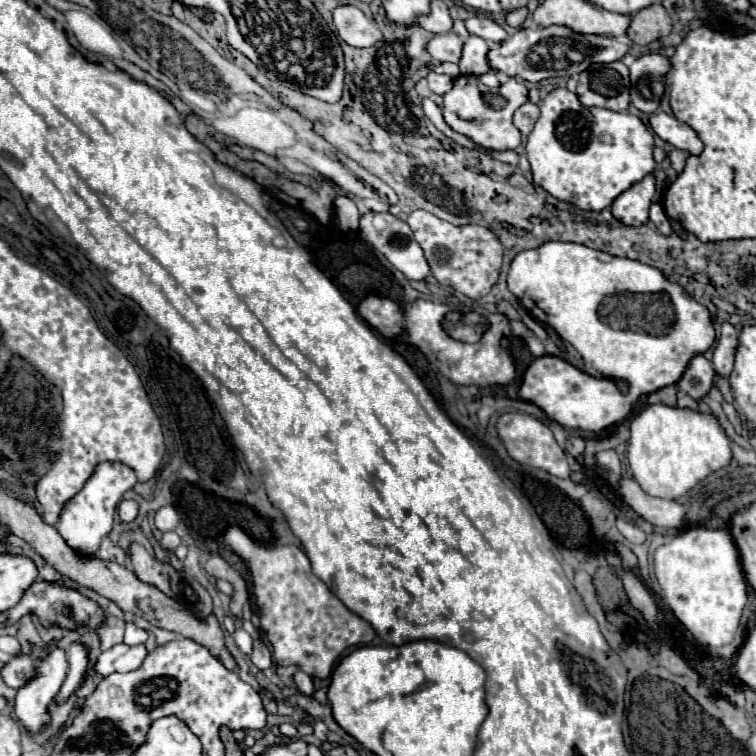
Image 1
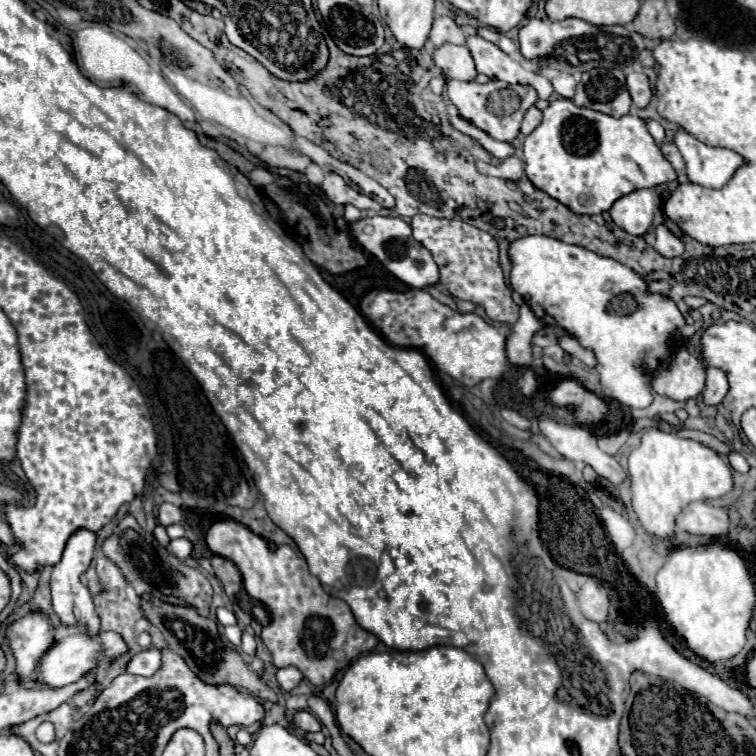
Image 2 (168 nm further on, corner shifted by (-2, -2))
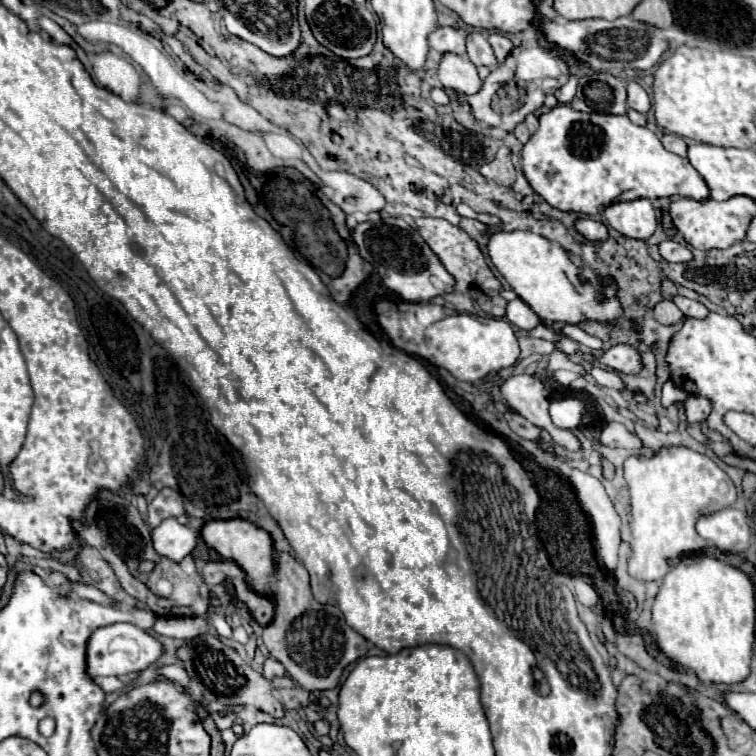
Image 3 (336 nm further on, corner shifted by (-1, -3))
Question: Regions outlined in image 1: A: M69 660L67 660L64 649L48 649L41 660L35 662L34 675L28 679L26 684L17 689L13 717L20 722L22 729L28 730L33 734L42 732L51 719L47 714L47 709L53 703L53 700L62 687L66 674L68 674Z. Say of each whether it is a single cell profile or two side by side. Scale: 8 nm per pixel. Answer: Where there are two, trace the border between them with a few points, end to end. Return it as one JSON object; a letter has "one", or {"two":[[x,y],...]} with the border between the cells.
{"A":"one"}

